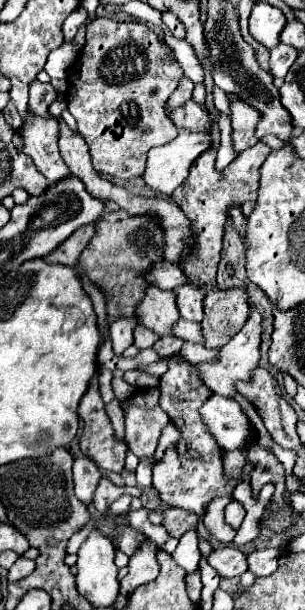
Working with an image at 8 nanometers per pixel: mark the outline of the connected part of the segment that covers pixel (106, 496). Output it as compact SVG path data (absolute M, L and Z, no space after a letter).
M102 475L100 483L98 483L96 491L94 491L94 501L92 501L92 505L94 505L100 513L106 513L108 507L110 507L122 493L130 493L133 497L139 498L143 490L136 487L116 487L116 485L112 485L112 483Z

